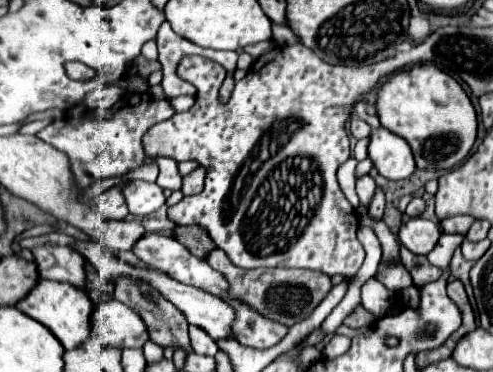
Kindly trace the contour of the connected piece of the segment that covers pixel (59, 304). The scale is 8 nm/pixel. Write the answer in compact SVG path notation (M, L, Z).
M40 279L40 285L34 287L34 291L30 291L28 297L24 297L24 301L20 301L16 307L22 313L26 313L28 317L46 325L58 337L58 341L64 345L64 349L68 349L68 351L76 349L78 345L88 341L92 335L90 317L94 313L94 303L86 291L74 289L74 285Z

